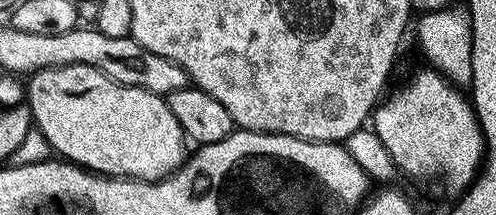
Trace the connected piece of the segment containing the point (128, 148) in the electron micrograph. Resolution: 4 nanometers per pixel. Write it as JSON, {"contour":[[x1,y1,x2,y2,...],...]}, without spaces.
{"contour":[[74,64,37,70,27,79,26,101,32,109,35,129,40,129,41,136,60,153,57,155,61,159,75,162,77,167,89,166,97,175,155,182,157,178,173,174,185,161,186,139,167,101,154,92,118,84,110,80,110,76,98,72,98,68]]}

